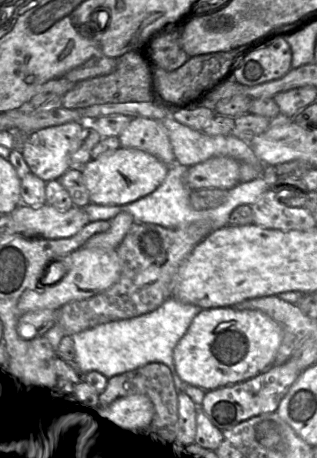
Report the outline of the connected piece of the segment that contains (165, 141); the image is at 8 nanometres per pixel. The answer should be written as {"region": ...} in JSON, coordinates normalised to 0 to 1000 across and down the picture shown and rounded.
{"region":[[[413,260],[372,301],[388,323],[438,325],[489,341],[530,362],[555,360],[533,297],[495,262]]]}

